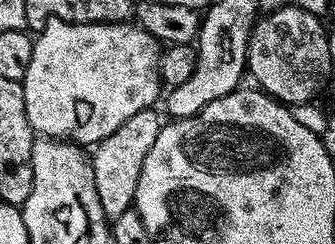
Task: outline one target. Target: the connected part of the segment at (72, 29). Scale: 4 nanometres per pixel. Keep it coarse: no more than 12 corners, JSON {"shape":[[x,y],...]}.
{"shape":[[52,19],[20,82],[42,138],[96,146],[154,108],[160,41]]}

